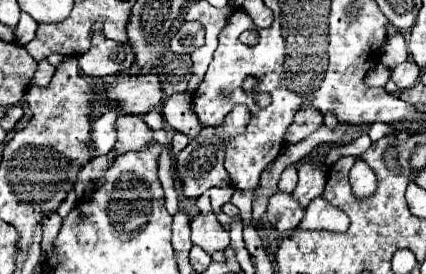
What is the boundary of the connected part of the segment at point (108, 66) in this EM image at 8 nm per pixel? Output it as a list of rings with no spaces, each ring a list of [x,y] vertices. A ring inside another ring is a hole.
[[[102,19],[92,25],[92,47],[84,55],[76,57],[84,75],[106,77],[118,75],[134,63],[134,51],[128,43],[110,41],[102,35]]]

